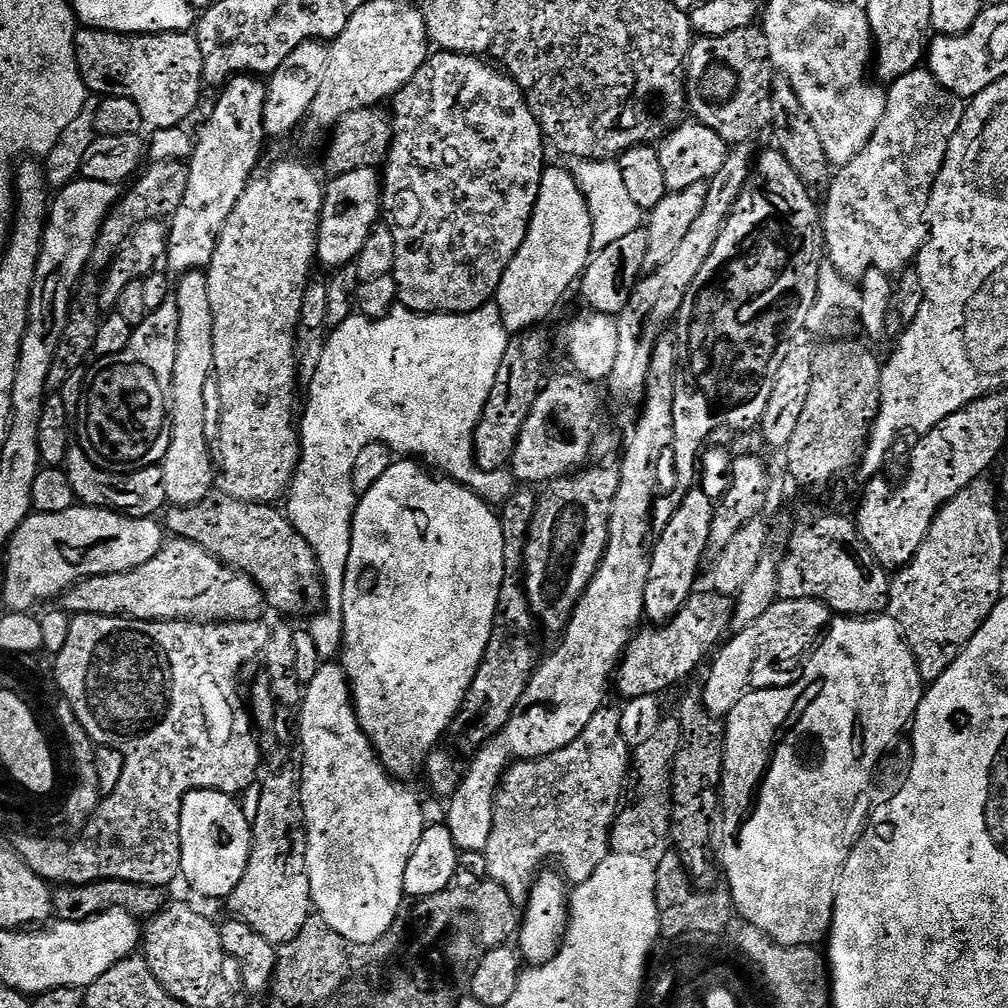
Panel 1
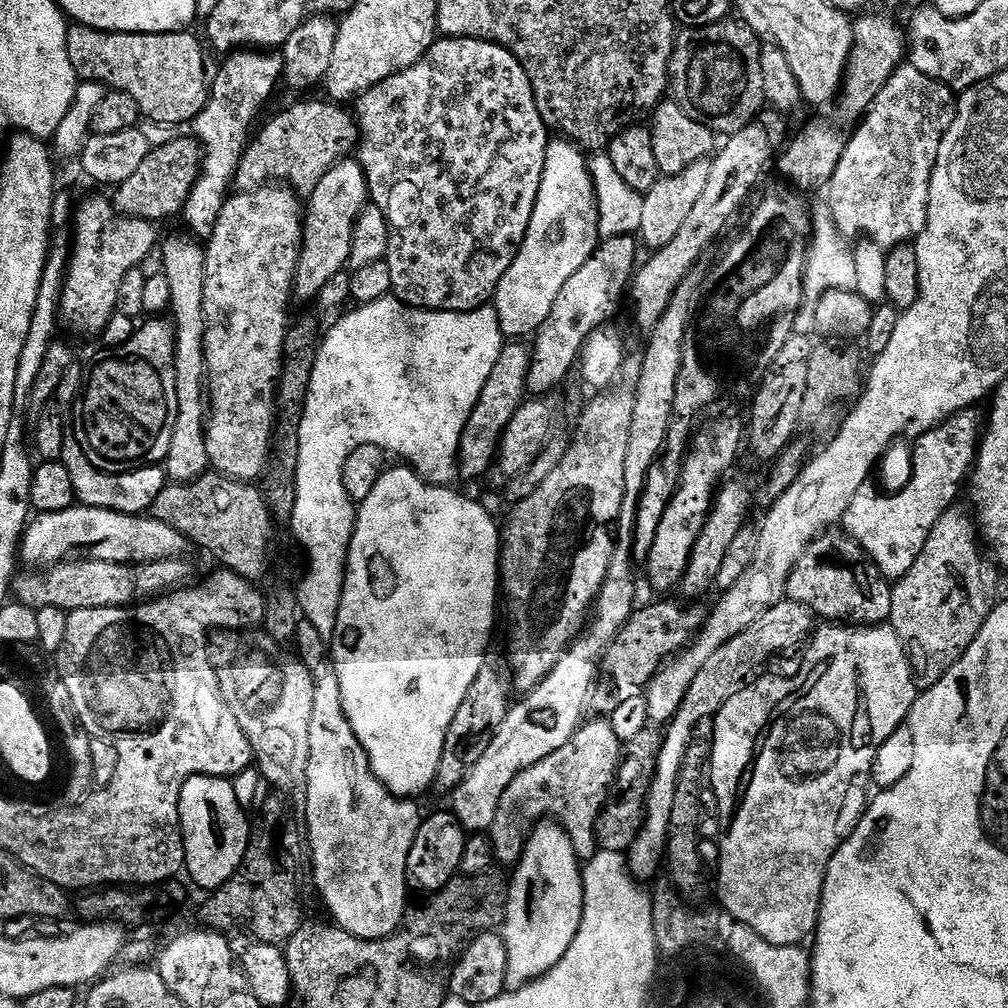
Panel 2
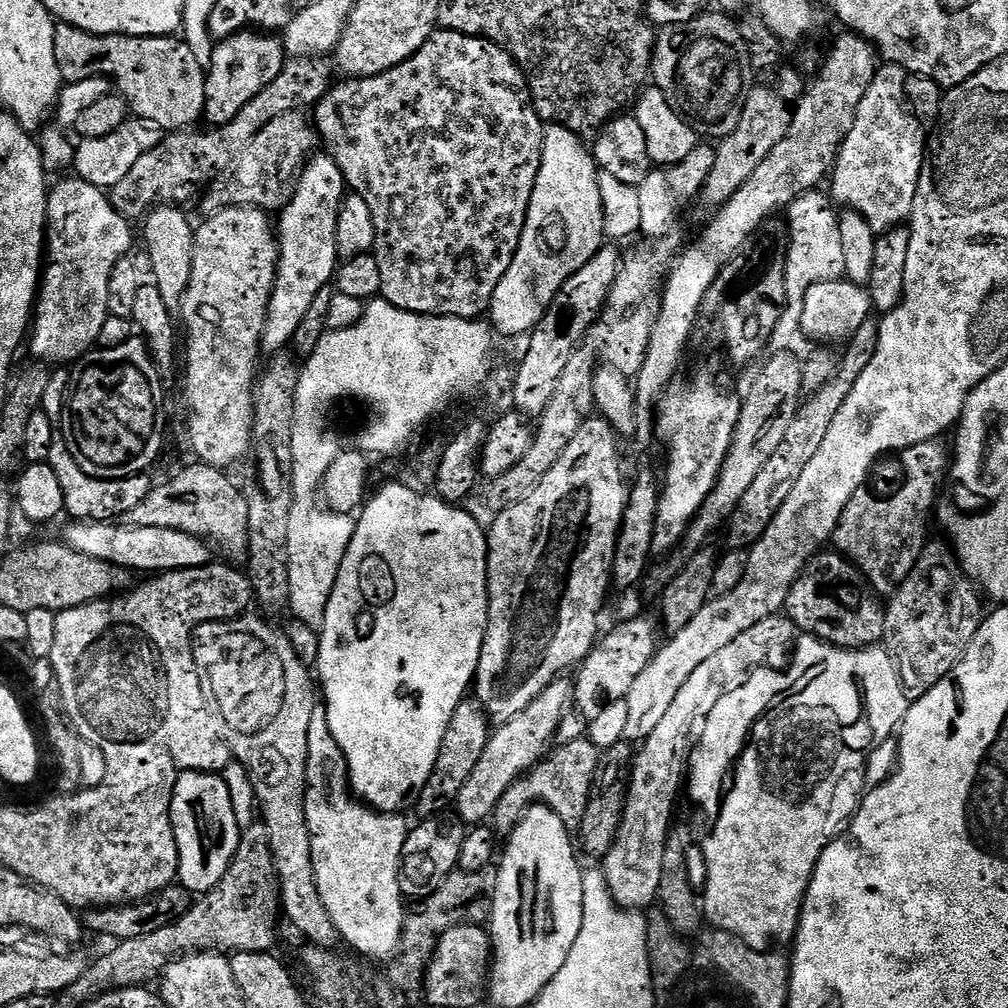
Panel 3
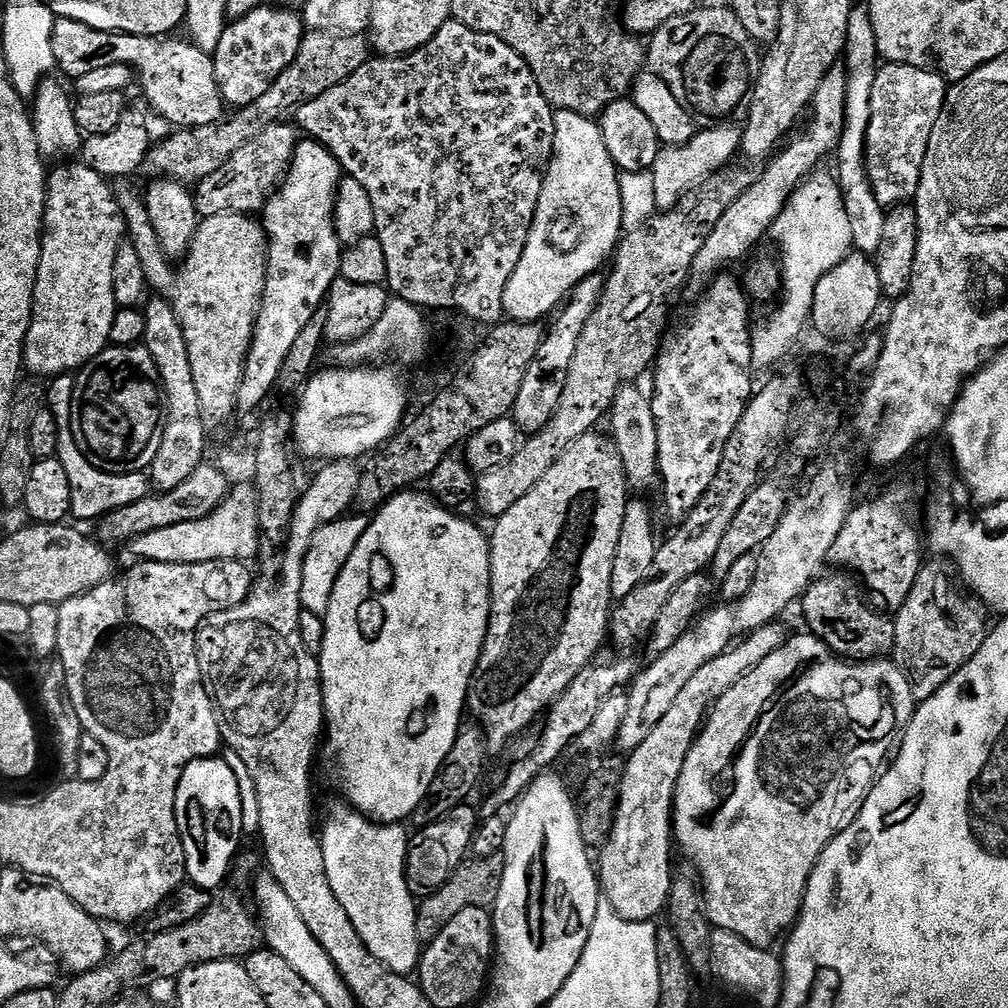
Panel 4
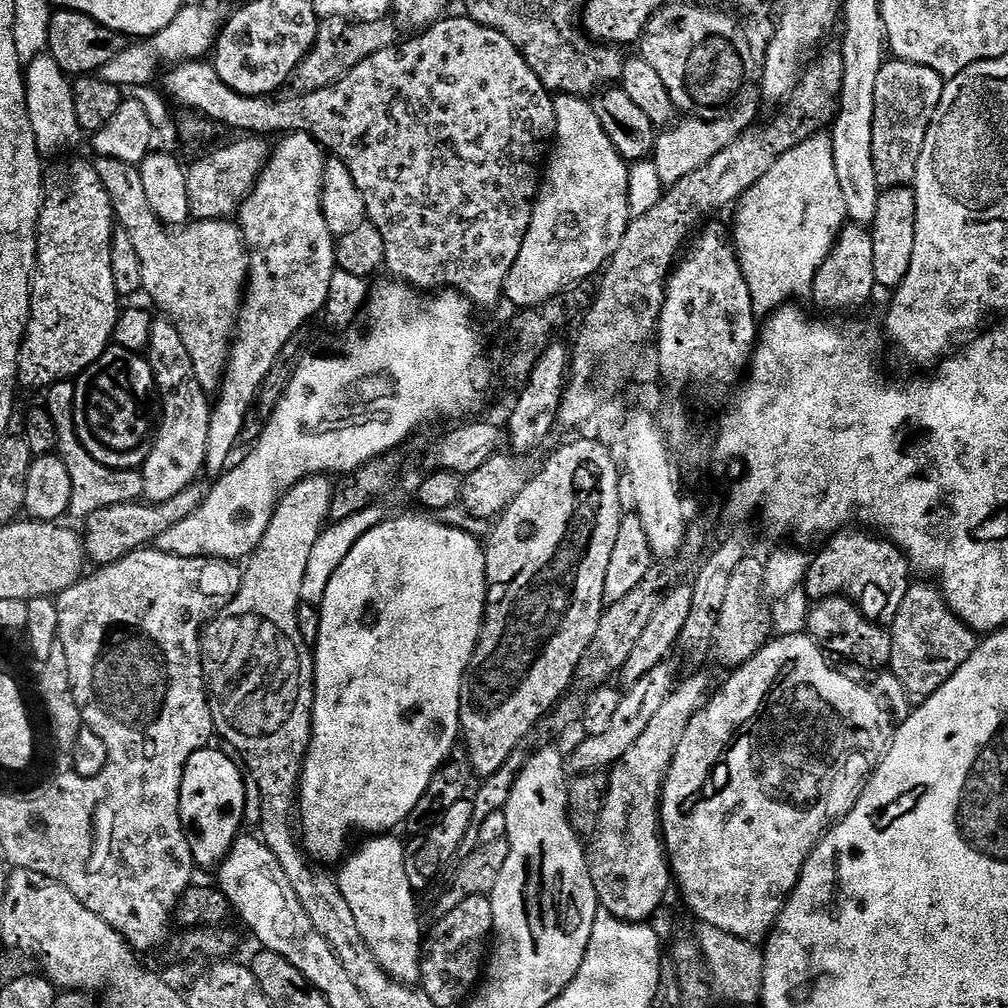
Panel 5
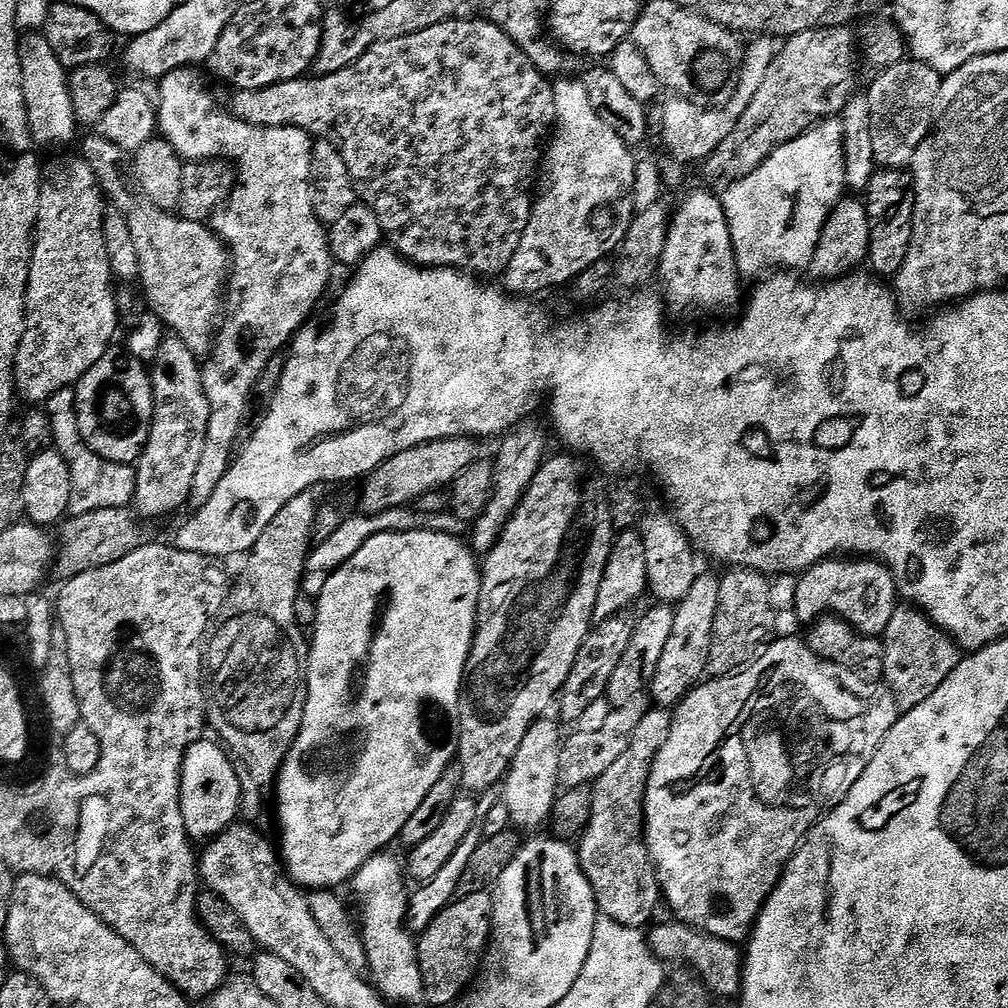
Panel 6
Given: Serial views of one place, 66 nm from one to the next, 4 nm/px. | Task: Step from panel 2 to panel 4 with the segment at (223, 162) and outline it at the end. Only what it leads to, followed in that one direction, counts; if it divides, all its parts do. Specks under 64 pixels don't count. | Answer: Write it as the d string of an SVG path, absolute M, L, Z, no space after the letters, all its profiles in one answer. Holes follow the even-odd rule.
M265 6L232 20L225 27L216 52L211 55L212 68L216 71L216 84L225 105L239 110L262 98L262 94L270 90L278 74L282 74L282 70L286 70L290 62L294 62L305 35L303 15L290 8Z

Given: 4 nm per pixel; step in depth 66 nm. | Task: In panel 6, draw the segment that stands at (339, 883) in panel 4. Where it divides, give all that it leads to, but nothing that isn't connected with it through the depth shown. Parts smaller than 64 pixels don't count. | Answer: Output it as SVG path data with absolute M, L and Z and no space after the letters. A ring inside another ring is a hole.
M388 855L370 857L350 881L350 888L364 903L364 913L358 916L358 920L362 925L364 949L368 955L367 971L372 972L371 983L385 1001L393 1000L396 1004L421 1003L424 1000L422 970L418 966L416 940L406 927L409 898L409 893L404 892L406 876L401 861L399 864Z

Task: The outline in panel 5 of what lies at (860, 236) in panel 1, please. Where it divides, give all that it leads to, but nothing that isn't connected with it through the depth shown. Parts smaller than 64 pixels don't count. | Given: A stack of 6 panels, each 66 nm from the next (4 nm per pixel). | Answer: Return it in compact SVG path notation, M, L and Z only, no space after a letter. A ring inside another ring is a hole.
M889 59L878 74L878 86L874 86L873 158L874 174L881 189L903 188L916 179L918 154L922 154L922 142L938 102L944 93L945 77L926 66L911 64L905 60Z

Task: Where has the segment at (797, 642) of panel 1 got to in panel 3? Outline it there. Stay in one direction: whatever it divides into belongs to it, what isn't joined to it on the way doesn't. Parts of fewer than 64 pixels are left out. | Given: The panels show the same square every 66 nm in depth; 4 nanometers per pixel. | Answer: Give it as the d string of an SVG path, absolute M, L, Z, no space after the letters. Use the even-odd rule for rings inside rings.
M777 614L770 618L762 618L758 626L750 626L750 630L745 630L730 646L718 650L718 654L706 658L690 678L686 678L682 690L678 690L674 703L666 710L662 717L662 722L658 722L658 727L654 729L654 734L650 734L639 745L634 759L630 765L630 779L628 781L628 794L624 802L624 817L620 823L620 829L616 835L616 840L608 855L603 857L602 870L604 877L608 879L608 889L616 903L629 910L644 910L657 903L660 895L660 883L662 882L662 864L666 855L666 842L668 834L674 827L672 821L672 811L676 808L676 795L682 792L682 785L686 780L686 769L690 764L690 757L694 747L694 737L698 729L708 719L710 710L718 706L719 700L730 690L738 690L750 678L757 668L767 663L768 656L775 654L779 648L784 648L797 639L798 629L795 621L787 614Z

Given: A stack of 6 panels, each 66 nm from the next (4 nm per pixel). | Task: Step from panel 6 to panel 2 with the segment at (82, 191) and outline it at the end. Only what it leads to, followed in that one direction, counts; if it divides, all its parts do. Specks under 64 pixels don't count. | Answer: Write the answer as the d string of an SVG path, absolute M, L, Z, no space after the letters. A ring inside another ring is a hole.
M92 196L89 200L79 201L78 207L74 212L74 228L76 224L76 241L71 241L70 255L68 258L68 270L64 278L64 289L60 295L60 310L58 313L59 319L64 320L73 328L76 332L81 332L82 335L88 336L91 332L96 334L103 333L106 322L110 322L110 318L116 311L116 303L118 302L118 289L122 287L122 278L126 278L126 274L130 274L130 270L141 267L145 262L144 259L151 254L152 251L157 251L158 248L158 236L156 240L156 228L157 225L150 220L125 220L123 216L117 216L116 209L112 206L111 199L105 198L104 200L100 196Z

